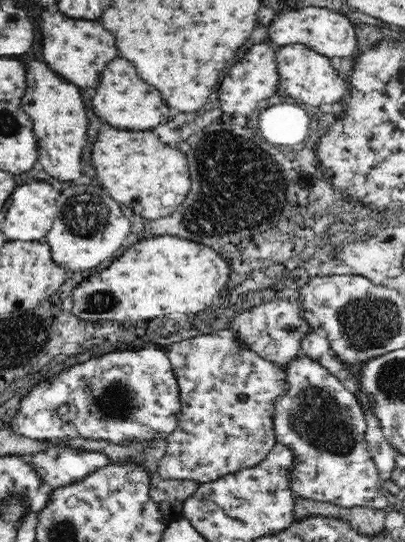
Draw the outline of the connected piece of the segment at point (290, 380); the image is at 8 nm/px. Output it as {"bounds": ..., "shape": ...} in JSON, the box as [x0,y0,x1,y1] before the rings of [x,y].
{"bounds":[272,354,388,510],"shape":[[[303,354],[289,360],[282,367],[282,392],[274,399],[272,429],[276,442],[289,448],[292,464],[288,471],[288,488],[292,497],[318,502],[329,502],[342,508],[384,510],[388,505],[382,494],[383,478],[374,466],[368,443],[364,415],[349,384],[330,373],[316,360]]]}

